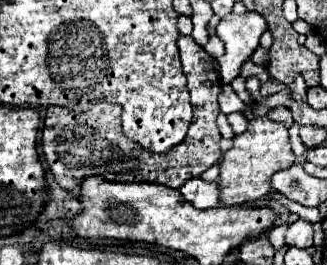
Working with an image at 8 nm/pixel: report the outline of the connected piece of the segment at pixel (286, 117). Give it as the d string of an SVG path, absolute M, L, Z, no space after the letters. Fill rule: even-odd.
M276 107L276 109L270 109L268 117L270 117L272 121L282 121L282 123L286 123L286 125L290 125L290 123L292 123L292 113L290 113L286 107Z

